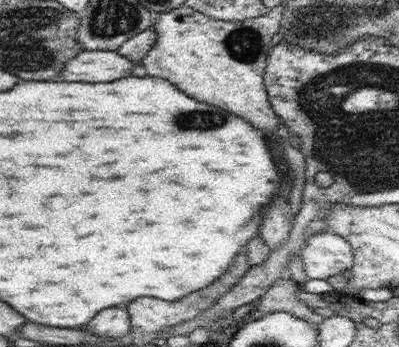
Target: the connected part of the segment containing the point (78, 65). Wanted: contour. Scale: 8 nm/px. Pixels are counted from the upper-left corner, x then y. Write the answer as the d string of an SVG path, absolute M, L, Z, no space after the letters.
M82 50L74 61L64 67L60 73L66 81L86 81L86 83L104 83L128 77L136 66L134 61L124 59L117 50Z

